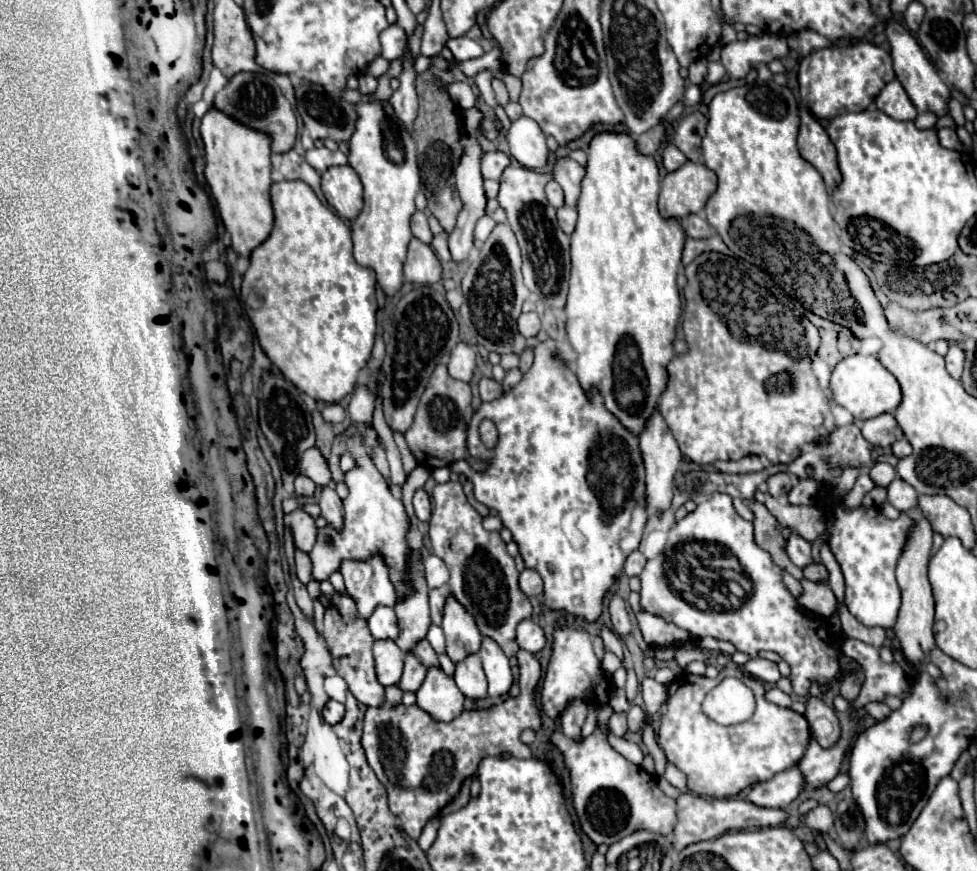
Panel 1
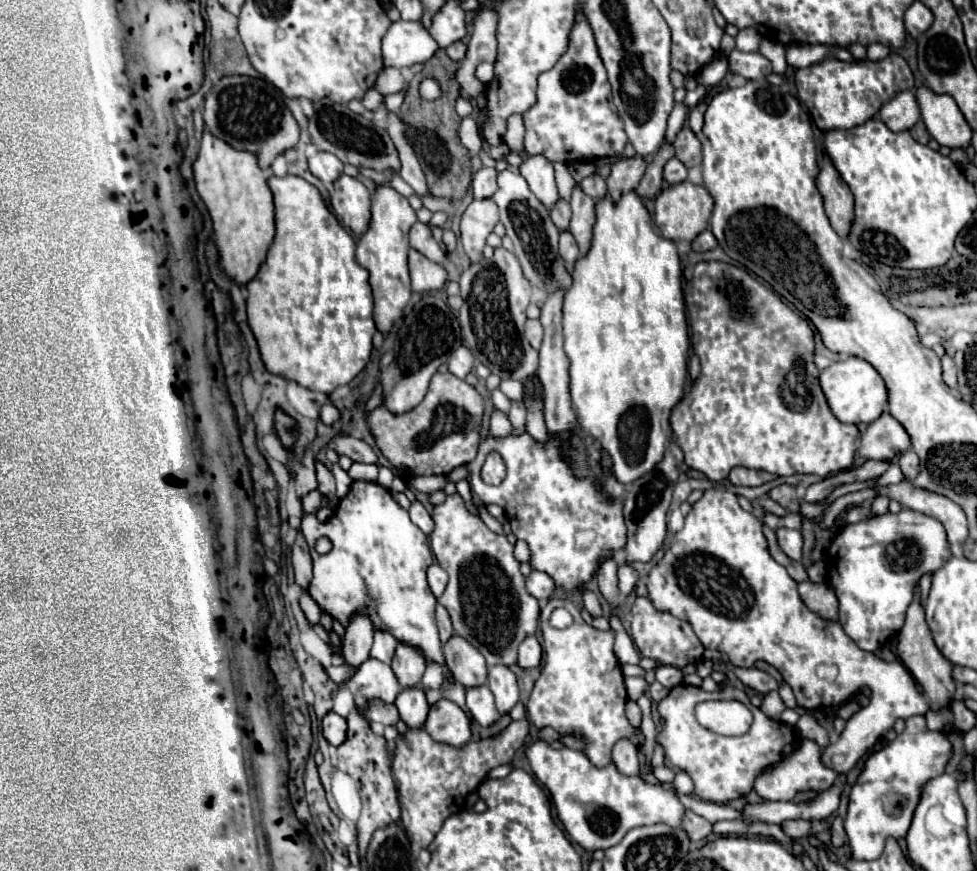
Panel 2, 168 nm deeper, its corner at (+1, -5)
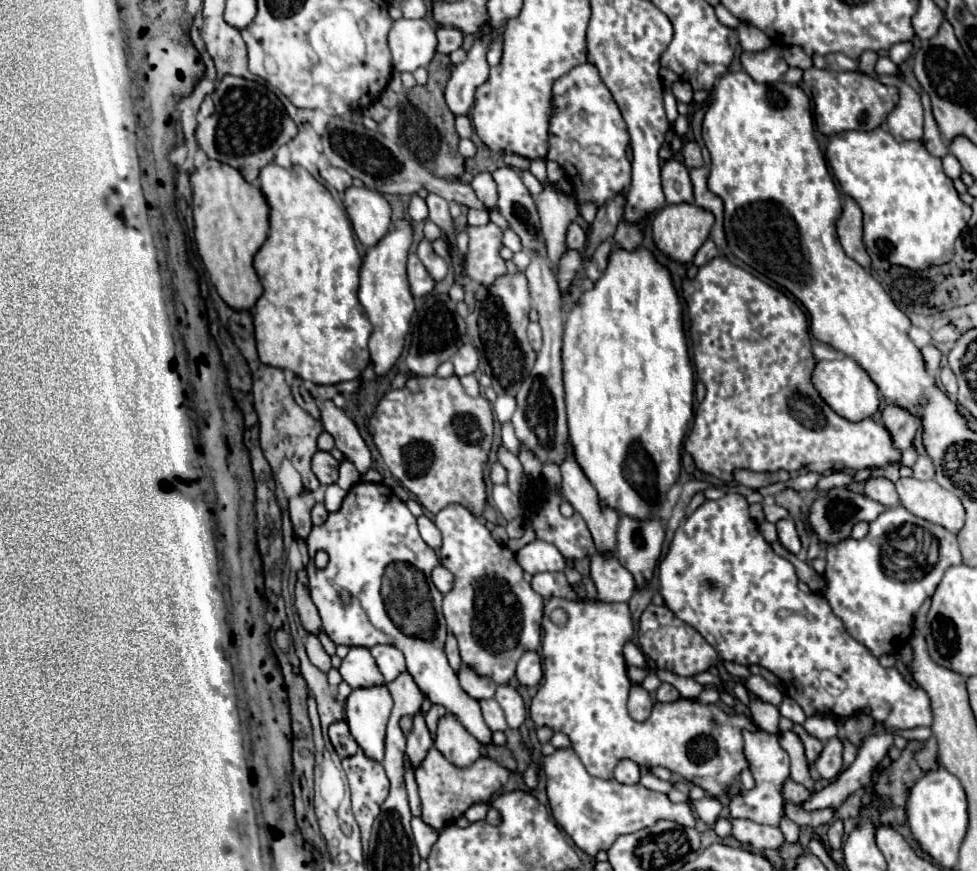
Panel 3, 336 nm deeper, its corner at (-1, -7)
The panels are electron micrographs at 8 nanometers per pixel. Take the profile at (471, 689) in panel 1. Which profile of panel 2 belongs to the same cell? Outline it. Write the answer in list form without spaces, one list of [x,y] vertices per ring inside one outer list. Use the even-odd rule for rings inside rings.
[[[487,686],[467,690],[467,708],[483,728],[495,724],[501,718],[501,714],[495,708],[493,694],[491,694],[491,690]]]

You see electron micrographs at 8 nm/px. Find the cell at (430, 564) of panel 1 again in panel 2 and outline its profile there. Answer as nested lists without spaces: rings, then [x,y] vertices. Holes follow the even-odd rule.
[[[431,564],[431,566],[427,568],[427,580],[429,580],[429,588],[431,588],[431,592],[439,598],[439,596],[443,594],[445,586],[447,586],[449,576],[447,576],[447,572],[445,572],[439,564]]]

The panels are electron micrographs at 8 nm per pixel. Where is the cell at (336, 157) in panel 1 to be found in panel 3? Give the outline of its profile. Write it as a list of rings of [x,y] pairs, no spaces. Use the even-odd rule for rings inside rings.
[[[329,166],[329,168],[321,170],[321,178],[323,178],[327,184],[331,184],[337,192],[343,192],[345,188],[351,186],[351,176],[349,176],[345,170],[341,170],[341,168]]]

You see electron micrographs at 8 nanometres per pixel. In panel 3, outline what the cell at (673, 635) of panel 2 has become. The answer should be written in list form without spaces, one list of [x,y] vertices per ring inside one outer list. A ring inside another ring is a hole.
[[[649,604],[639,620],[639,646],[643,654],[657,664],[657,668],[669,670],[677,676],[693,676],[697,672],[705,672],[711,664],[717,664],[719,654],[711,650],[709,642],[689,624],[679,620],[669,608]]]

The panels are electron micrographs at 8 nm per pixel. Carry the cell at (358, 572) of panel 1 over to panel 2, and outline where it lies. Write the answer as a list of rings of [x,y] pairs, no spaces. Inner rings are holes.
[[[351,618],[351,626],[347,626],[345,630],[345,642],[341,648],[343,660],[349,666],[359,668],[369,658],[371,644],[373,644],[371,622],[367,622],[367,618]]]

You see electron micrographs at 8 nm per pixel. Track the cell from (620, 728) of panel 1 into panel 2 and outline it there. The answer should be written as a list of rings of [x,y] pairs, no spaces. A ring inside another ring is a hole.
[[[619,740],[613,748],[613,764],[617,766],[617,770],[621,774],[637,776],[641,772],[637,754],[639,754],[639,750],[635,744],[631,744],[629,740]]]

